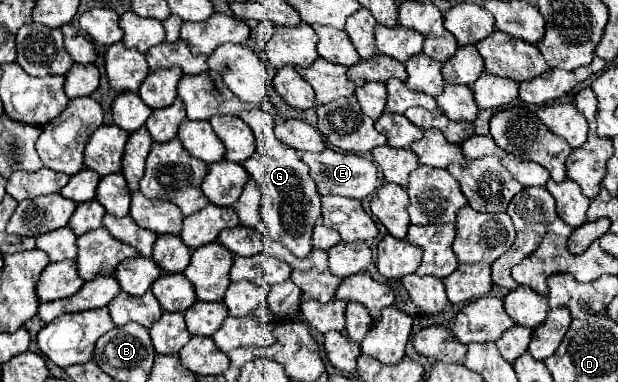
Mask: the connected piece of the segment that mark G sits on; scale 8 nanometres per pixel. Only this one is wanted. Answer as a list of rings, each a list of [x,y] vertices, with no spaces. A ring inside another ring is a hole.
[[[245,111],[239,117],[247,121],[257,135],[257,149],[249,159],[243,161],[243,167],[255,179],[263,193],[261,211],[263,221],[267,223],[267,235],[283,243],[293,255],[305,257],[313,249],[311,245],[313,227],[321,217],[321,197],[317,193],[315,181],[311,179],[307,165],[301,161],[297,151],[293,147],[287,147],[275,137],[271,115],[263,111]]]

